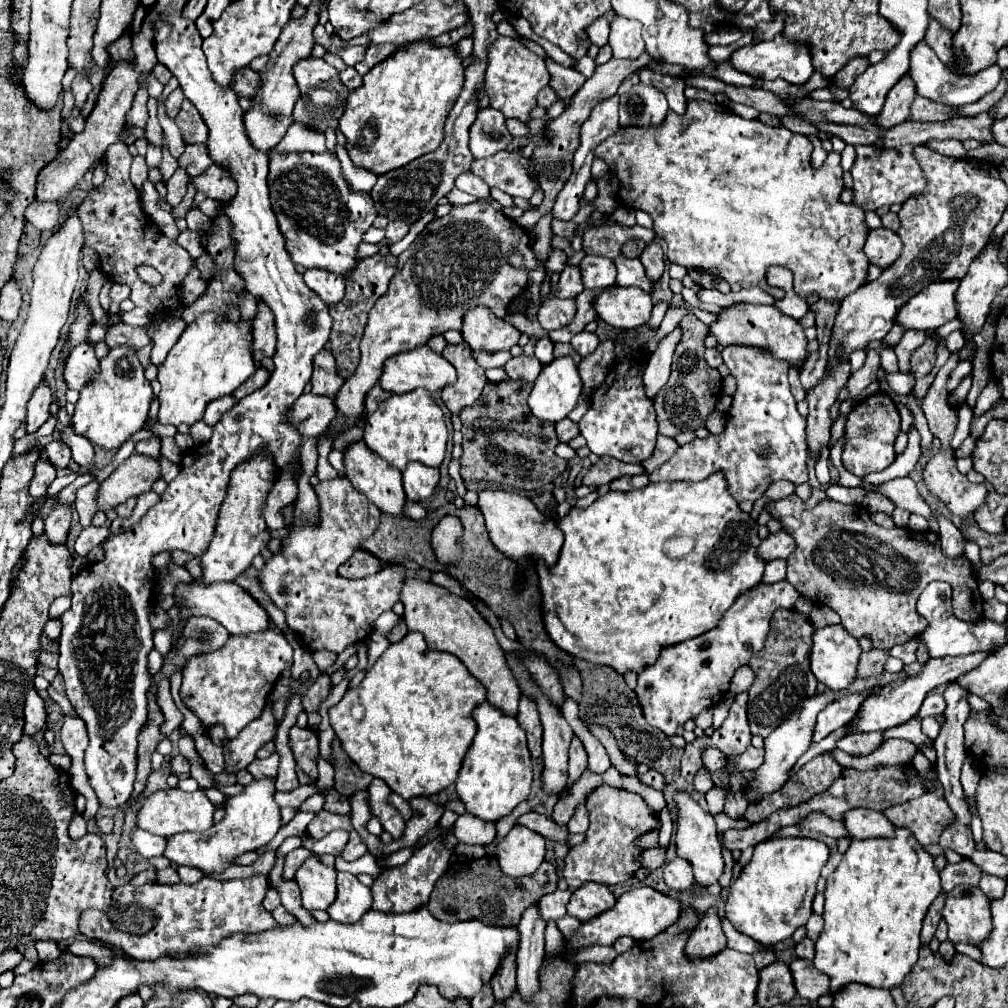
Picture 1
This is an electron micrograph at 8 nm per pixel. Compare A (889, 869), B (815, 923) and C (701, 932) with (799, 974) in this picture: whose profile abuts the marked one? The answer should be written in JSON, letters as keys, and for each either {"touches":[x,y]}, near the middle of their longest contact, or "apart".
{"A":{"touches":[823,973]},"B":"apart","C":"apart"}

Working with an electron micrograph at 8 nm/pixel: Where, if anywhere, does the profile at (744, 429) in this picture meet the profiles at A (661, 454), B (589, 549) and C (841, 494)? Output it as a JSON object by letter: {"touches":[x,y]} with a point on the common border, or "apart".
{"A":{"touches":[665,461]},"B":{"touches":[701,479]},"C":"apart"}

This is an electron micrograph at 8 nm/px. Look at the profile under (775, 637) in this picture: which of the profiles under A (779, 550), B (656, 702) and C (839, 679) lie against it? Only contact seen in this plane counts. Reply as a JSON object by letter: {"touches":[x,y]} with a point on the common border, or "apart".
{"A":"apart","B":{"touches":[768,631]},"C":{"touches":[808,657]}}

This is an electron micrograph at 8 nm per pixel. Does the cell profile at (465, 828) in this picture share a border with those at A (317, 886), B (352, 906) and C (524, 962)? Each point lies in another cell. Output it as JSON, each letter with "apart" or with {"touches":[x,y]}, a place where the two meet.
{"A":"apart","B":"apart","C":"apart"}

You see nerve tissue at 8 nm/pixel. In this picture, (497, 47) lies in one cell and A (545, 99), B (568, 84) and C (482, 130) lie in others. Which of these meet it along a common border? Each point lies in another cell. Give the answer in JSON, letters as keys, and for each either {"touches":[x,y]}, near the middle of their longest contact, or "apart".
{"A":{"touches":[536,96]},"B":{"touches":[546,70]},"C":{"touches":[498,111]}}

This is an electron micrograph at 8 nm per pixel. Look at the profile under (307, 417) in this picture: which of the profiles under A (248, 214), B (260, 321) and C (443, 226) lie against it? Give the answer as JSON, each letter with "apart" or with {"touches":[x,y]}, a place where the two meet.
{"A":{"touches":[293,423]},"B":"apart","C":{"touches":[336,413]}}

